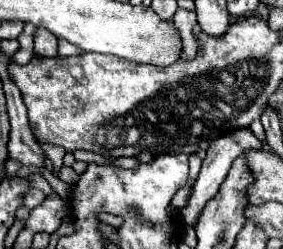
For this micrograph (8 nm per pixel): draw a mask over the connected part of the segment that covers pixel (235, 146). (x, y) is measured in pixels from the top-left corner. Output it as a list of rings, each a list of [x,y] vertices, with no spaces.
[[[237,128],[237,130],[233,130],[233,132],[227,132],[227,134],[221,136],[221,138],[213,140],[211,146],[207,148],[207,156],[205,156],[205,160],[203,160],[201,172],[199,172],[197,182],[195,182],[195,186],[193,186],[193,194],[191,194],[191,198],[189,198],[189,204],[181,210],[183,224],[193,224],[195,218],[197,218],[197,216],[201,214],[201,210],[205,208],[205,204],[209,202],[209,198],[211,198],[213,194],[217,194],[217,188],[219,188],[221,182],[225,180],[225,176],[227,176],[227,172],[229,172],[229,168],[231,168],[231,162],[233,162],[237,156],[241,156],[243,152],[247,152],[247,150],[259,150],[259,148],[261,148],[261,140],[257,140],[255,134],[253,134],[249,128]]]

